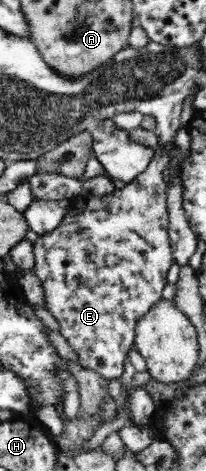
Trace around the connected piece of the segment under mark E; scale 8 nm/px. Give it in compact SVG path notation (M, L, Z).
M172 143L154 148L154 159L134 181L115 189L106 197L91 194L71 199L70 209L62 217L57 229L39 237L34 245L34 274L42 282L48 311L57 319L61 333L80 359L83 369L96 371L111 381L120 382L124 360L135 345L138 319L162 300L168 271L174 257L169 237L167 210L168 187L162 171L168 165Z

